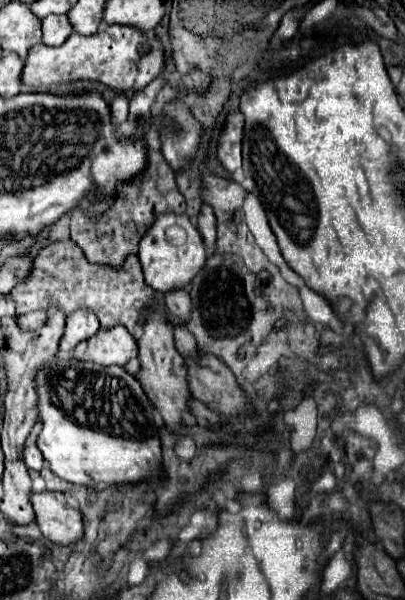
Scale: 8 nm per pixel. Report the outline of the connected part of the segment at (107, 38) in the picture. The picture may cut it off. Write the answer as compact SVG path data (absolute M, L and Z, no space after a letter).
M109 25L105 31L95 35L71 35L63 45L49 47L39 43L29 51L25 61L25 69L21 73L21 81L27 87L49 87L59 85L73 79L93 79L109 85L117 91L143 89L157 75L165 71L165 49L163 43L155 39L147 39L143 31L127 25Z

